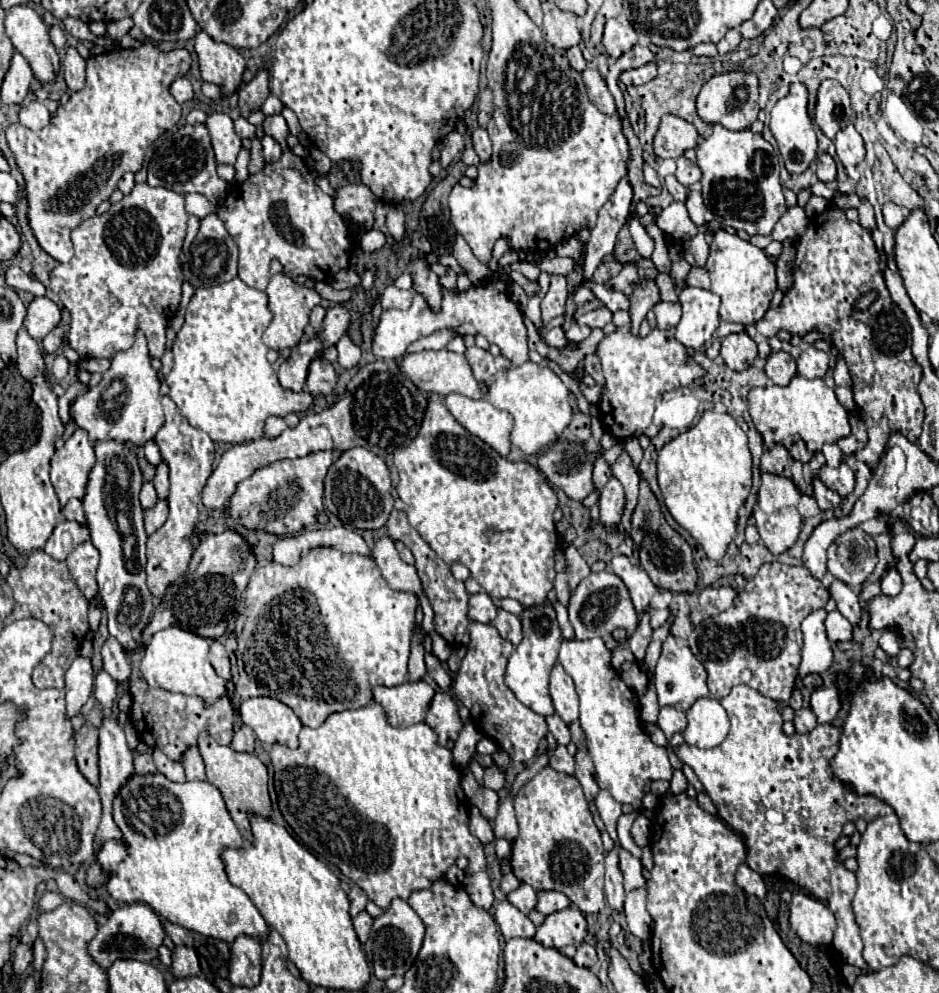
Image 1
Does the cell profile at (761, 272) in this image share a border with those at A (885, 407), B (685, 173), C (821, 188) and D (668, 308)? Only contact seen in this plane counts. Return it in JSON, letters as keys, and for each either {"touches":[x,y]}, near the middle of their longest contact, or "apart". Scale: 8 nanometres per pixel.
{"A":{"touches":[760,318]},"B":"apart","C":"apart","D":"apart"}

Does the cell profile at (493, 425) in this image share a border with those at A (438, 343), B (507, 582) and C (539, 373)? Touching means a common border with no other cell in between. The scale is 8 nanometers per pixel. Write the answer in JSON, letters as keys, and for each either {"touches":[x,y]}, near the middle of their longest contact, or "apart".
{"A":"apart","B":{"touches":[469,431]},"C":{"touches":[511,418]}}

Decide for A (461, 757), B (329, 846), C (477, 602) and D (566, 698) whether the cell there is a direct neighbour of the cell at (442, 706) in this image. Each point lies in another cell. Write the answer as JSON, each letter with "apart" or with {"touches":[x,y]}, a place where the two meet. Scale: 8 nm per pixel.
{"A":{"touches":[458,736]},"B":{"touches":[436,736]},"C":"apart","D":"apart"}

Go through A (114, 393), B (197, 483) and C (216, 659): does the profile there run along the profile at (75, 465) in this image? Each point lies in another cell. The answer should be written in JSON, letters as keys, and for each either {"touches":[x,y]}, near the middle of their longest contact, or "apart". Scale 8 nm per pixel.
{"A":{"touches":[87,434]},"B":"apart","C":"apart"}

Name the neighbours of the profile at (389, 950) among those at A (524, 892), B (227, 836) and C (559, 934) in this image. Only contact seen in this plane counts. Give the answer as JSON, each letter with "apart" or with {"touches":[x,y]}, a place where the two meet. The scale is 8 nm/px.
{"A":"apart","B":"apart","C":"apart"}

